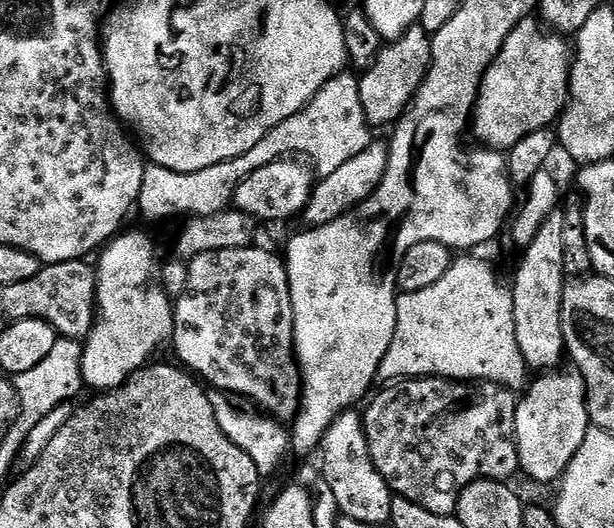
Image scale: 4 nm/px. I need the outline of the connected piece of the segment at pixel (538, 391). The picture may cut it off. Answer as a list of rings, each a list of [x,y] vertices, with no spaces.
[[[546,373],[538,380],[531,382],[525,388],[524,394],[518,399],[516,409],[516,429],[514,439],[518,442],[518,465],[530,479],[538,483],[557,484],[562,474],[568,469],[572,457],[576,457],[576,449],[584,445],[584,437],[592,429],[590,414],[586,408],[586,387],[582,384],[582,376],[577,373],[571,375],[558,375],[559,373]]]

